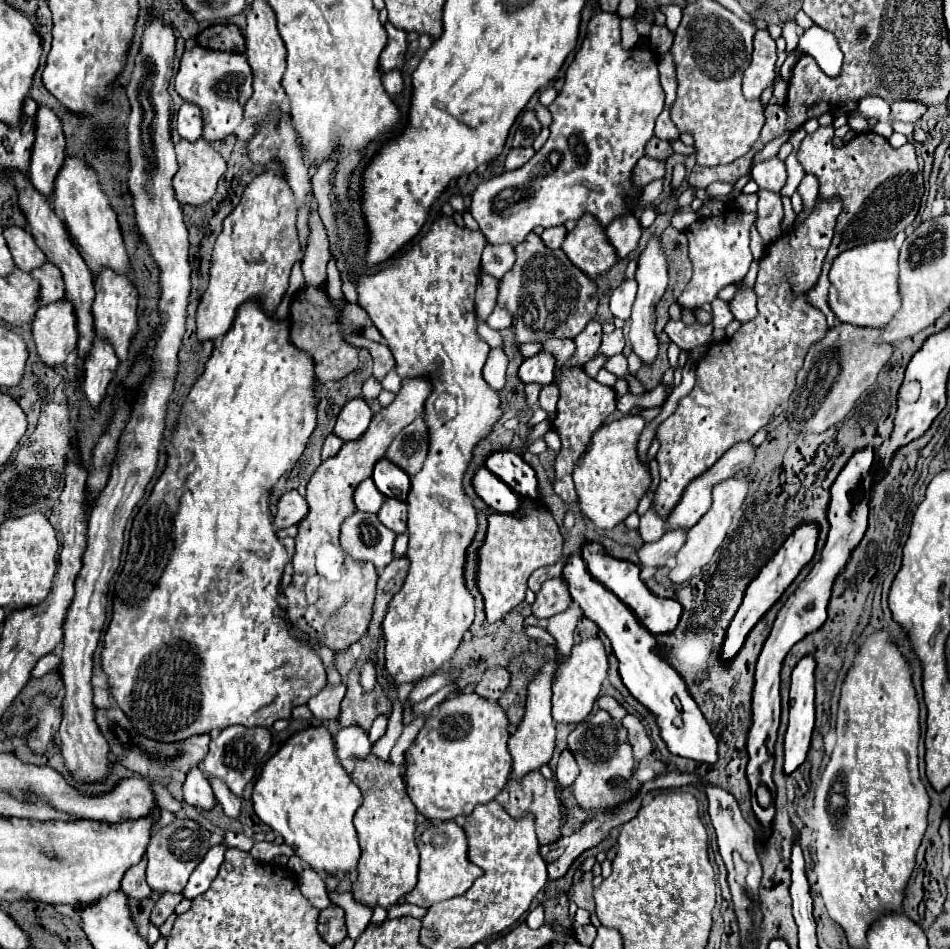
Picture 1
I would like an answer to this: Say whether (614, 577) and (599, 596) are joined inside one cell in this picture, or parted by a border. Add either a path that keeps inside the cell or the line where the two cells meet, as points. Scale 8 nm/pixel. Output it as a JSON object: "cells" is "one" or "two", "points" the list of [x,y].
{"cells":"two","points":[[587,568],[589,575],[592,575],[593,579],[598,580],[610,592],[613,592],[613,595],[616,595],[626,607]]}

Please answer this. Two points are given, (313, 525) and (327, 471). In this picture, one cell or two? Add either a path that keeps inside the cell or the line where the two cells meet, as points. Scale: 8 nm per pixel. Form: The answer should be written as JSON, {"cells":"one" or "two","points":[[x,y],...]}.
{"cells":"one","points":[[329,510]]}

